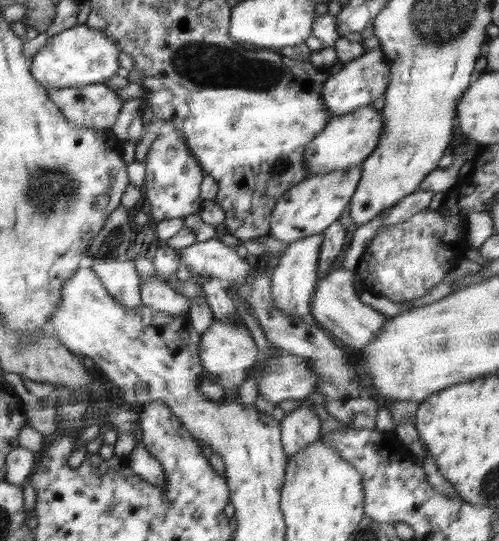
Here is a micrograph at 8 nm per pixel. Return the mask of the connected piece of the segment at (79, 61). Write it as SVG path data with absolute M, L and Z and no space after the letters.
M78 24L48 39L48 43L31 59L30 73L38 84L47 89L80 88L88 84L99 84L116 75L116 71L120 69L120 55L122 51L116 40L106 32L94 30L86 24Z

